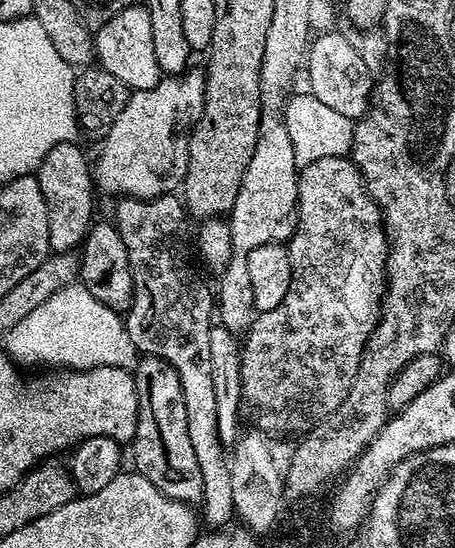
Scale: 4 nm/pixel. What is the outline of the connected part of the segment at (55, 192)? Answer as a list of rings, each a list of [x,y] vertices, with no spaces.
[[[76,142],[55,145],[43,157],[36,169],[39,189],[43,189],[43,201],[47,201],[47,237],[50,252],[76,252],[85,241],[85,234],[94,222],[93,195],[95,180],[91,170],[91,159],[77,148]]]

